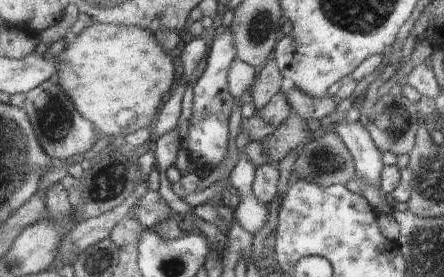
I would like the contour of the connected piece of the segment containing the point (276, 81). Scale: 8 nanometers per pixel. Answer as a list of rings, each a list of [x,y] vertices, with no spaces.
[[[273,56],[268,58],[259,68],[259,74],[257,74],[255,83],[248,94],[249,99],[258,108],[258,114],[275,94],[282,92],[282,78],[283,76]]]

